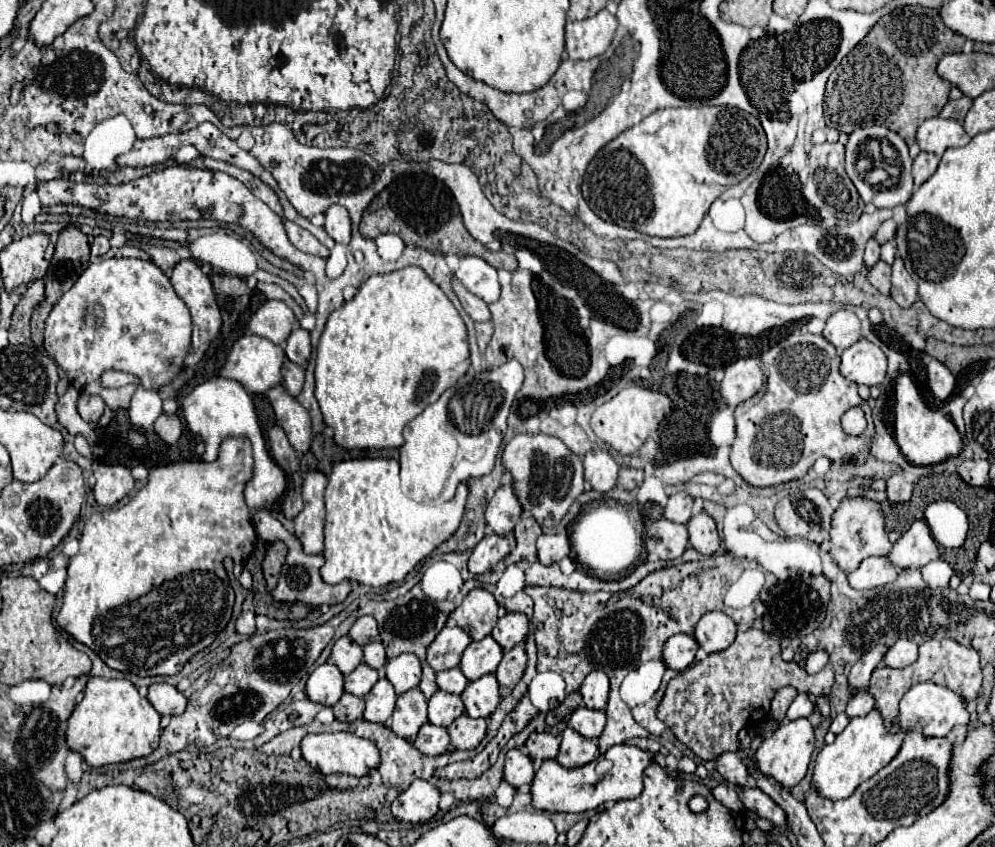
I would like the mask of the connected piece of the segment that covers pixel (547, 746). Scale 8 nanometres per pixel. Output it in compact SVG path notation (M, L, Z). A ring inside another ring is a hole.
M531 733L525 747L533 761L555 759L559 751L559 737L551 733Z

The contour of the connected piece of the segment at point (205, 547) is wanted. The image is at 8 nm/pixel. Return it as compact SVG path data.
M231 437L225 439L221 443L219 449L219 457L211 463L205 461L179 461L179 463L171 463L171 465L161 465L149 471L147 477L147 485L143 489L137 491L137 495L123 507L111 509L111 511L101 511L101 513L93 513L87 521L85 521L85 529L83 535L79 539L81 543L81 551L71 557L69 561L69 569L67 569L67 581L65 581L65 595L63 595L63 605L57 613L57 623L69 633L73 635L77 641L81 641L83 645L91 647L109 667L123 671L123 673L133 673L139 677L151 677L151 675L177 675L183 665L199 651L203 651L205 647L209 647L215 637L225 629L225 625L231 619L231 611L233 611L233 601L235 601L235 593L229 585L227 579L227 571L223 567L223 559L231 557L237 563L245 563L249 553L255 547L255 527L249 519L249 507L245 503L245 485L249 483L249 479L253 477L253 451L251 451L251 441L243 439L243 437Z

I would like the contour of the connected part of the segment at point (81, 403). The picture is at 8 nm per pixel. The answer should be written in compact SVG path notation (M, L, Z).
M81 395L79 401L77 401L77 411L79 415L87 421L87 423L97 423L99 417L103 415L103 409L105 409L105 403L103 399L95 397L95 395Z

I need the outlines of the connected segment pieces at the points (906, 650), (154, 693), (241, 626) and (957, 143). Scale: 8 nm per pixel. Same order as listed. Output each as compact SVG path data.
M899 639L887 653L885 653L885 665L889 667L907 667L913 661L917 661L917 645L909 639Z
M153 683L147 697L159 715L181 715L187 707L187 699L183 697L183 693L167 683Z
M245 611L245 613L239 615L237 633L243 633L243 635L253 635L255 633L255 613Z
M931 117L925 119L919 125L917 131L917 143L921 151L943 155L949 147L963 147L971 141L971 137L965 133L963 125L955 119L943 119L943 117Z

